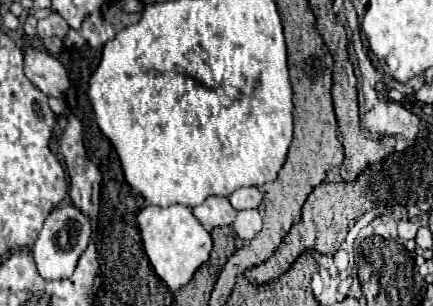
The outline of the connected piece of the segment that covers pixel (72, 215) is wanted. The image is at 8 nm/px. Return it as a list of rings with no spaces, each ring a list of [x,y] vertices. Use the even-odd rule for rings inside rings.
[[[73,203],[59,205],[55,211],[51,211],[31,249],[39,275],[43,279],[67,279],[75,271],[75,265],[77,265],[81,253],[85,251],[85,247],[89,245],[91,235],[93,235],[91,219],[81,209],[73,207]]]

